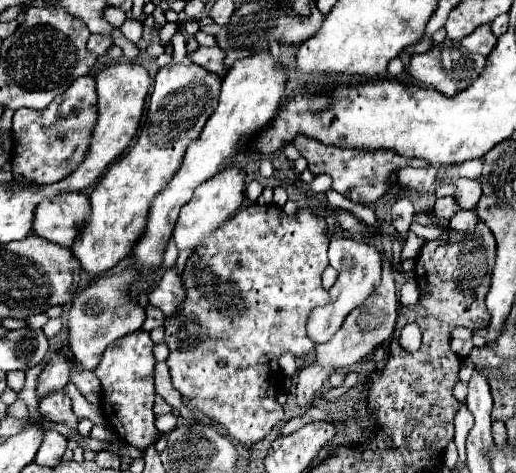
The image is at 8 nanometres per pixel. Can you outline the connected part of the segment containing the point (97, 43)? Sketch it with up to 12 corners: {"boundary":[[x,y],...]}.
{"boundary":[[92,34],[88,50],[106,54],[112,46],[112,38],[106,34]]}

